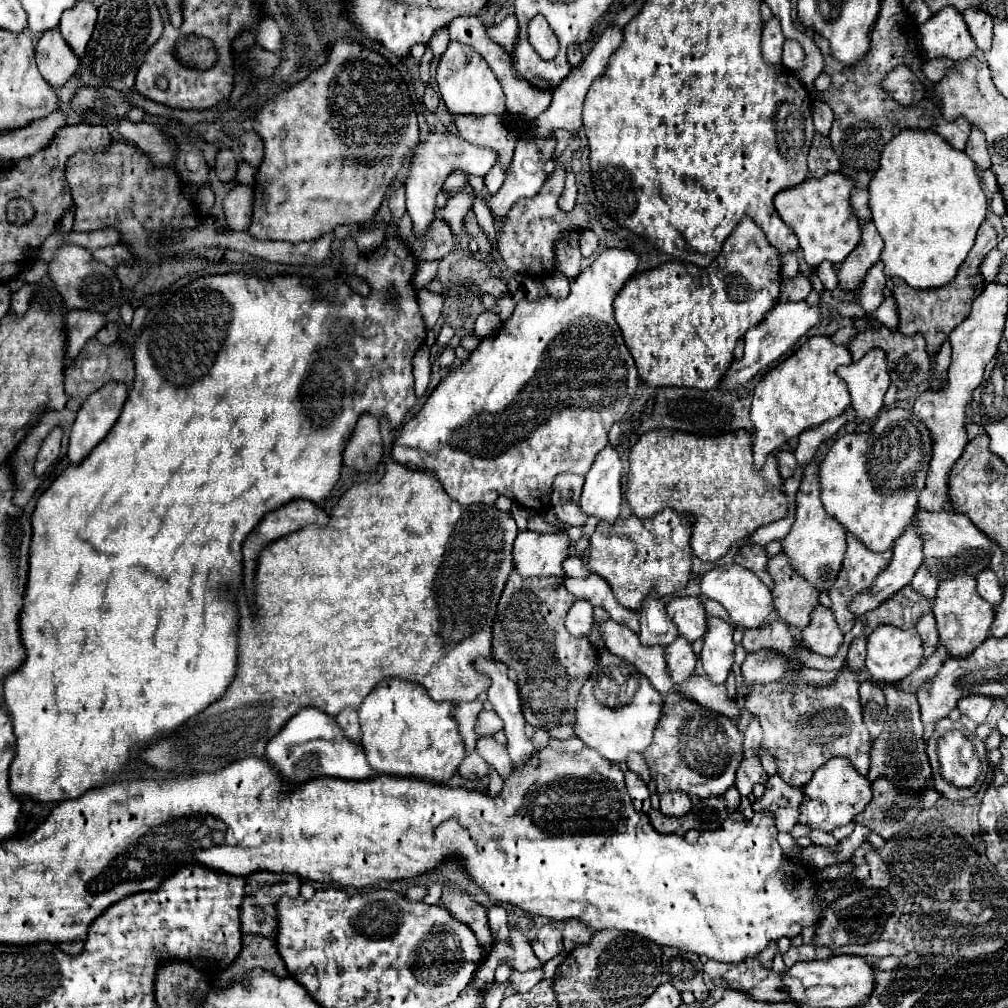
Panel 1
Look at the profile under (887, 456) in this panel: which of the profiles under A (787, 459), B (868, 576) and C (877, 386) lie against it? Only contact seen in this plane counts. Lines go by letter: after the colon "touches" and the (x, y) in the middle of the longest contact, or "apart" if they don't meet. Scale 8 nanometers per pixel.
A: apart
B: touches (866, 545)
C: touches (877, 414)

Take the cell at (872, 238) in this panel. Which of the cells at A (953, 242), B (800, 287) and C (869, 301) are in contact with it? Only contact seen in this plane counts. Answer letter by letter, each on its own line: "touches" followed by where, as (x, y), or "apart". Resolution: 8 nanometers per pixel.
A: touches (880, 236)
B: apart
C: touches (867, 270)

